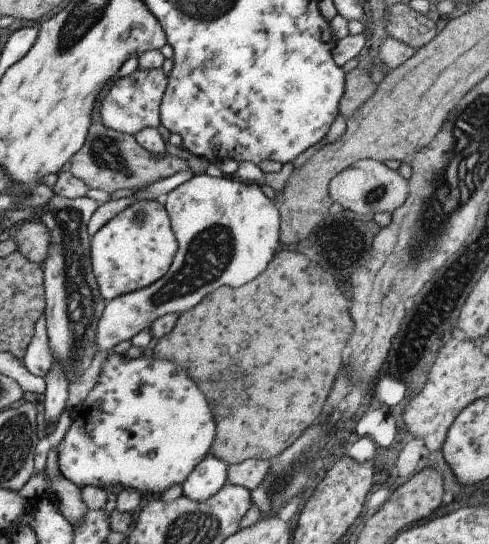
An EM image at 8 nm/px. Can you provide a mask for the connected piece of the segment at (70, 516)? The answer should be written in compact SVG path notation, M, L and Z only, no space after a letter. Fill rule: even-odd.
M52 447L47 452L44 473L50 481L50 488L56 496L56 500L58 500L58 511L71 528L78 528L84 522L87 508L81 498L79 488L70 480L60 476L56 460L57 449Z

